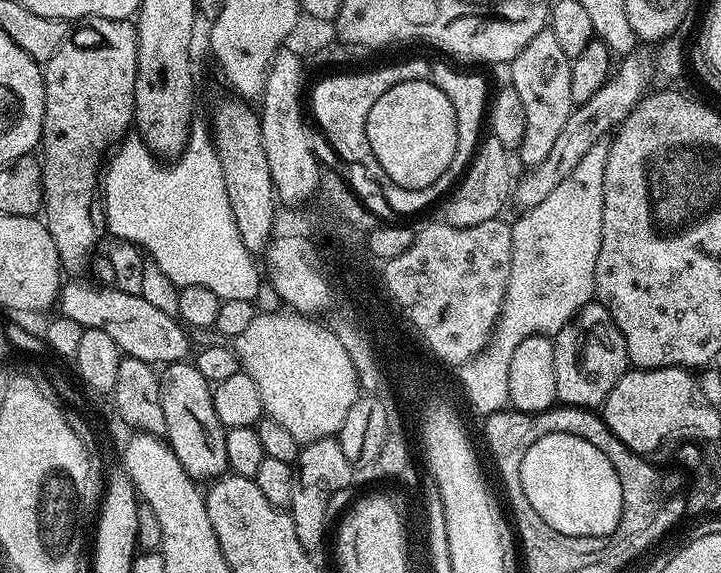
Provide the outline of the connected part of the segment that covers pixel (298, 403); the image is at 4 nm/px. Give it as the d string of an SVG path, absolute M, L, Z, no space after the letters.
M291 310L283 311L261 311L247 330L234 338L234 347L241 369L254 378L258 394L262 394L264 416L279 422L303 446L327 436L335 437L339 433L350 406L354 406L357 396L361 395L362 380L354 362L350 362L350 354L346 354L343 339L337 333L335 336L330 329L323 328L317 319L301 316Z

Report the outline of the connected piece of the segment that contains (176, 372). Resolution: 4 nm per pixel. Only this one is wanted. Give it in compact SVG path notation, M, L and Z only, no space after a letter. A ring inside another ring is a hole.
M177 362L163 365L159 373L162 414L166 414L166 443L172 447L178 462L197 482L219 478L228 472L225 428L214 414L213 385L198 374L195 363ZM205 479L205 480L204 480ZM204 480L204 481L203 481Z

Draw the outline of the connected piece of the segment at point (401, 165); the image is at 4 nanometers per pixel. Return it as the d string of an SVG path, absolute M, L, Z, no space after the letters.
M431 79L402 82L387 89L371 107L366 118L366 138L370 142L370 150L374 150L374 158L378 158L390 182L410 190L420 190L433 184L437 178L442 178L454 158L454 150L458 146L458 122L454 106L450 106L450 98L446 98L446 94L442 94L442 90L438 90Z

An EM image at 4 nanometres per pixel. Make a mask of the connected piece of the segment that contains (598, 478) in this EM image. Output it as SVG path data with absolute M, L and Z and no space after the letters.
M552 433L539 438L522 458L521 468L522 490L526 498L538 512L542 522L558 534L567 536L594 536L608 538L615 533L622 514L622 482L615 474L614 466L598 446L590 446L586 438L578 438L574 434Z

